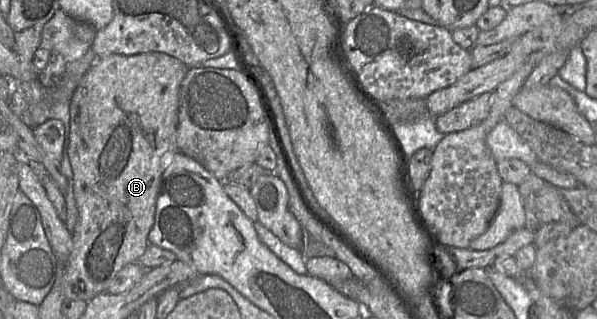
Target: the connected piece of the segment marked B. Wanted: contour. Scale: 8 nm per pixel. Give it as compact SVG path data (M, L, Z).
M148 52L135 55L111 54L96 59L81 77L69 104L69 132L66 141L68 155L73 172L73 193L78 208L78 221L72 233L72 250L64 265L61 278L61 294L65 300L90 301L96 295L107 291L116 274L127 264L138 262L148 246L148 234L154 223L156 199L160 189L164 169L177 151L175 147L178 124L178 96L183 78L189 67L180 60L160 52Z

